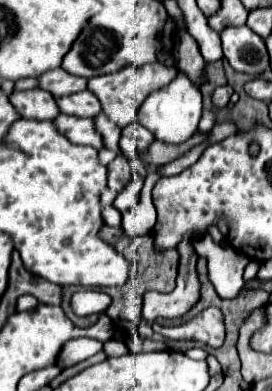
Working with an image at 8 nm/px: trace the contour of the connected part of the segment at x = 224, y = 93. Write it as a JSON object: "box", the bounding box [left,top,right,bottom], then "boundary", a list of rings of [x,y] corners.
{"box":[212,86,232,108],"boundary":[[[220,86],[220,88],[216,88],[214,94],[212,94],[212,104],[214,104],[216,108],[224,108],[224,106],[228,104],[230,96],[232,96],[232,88],[230,88],[230,86]]]}

